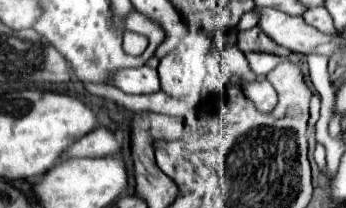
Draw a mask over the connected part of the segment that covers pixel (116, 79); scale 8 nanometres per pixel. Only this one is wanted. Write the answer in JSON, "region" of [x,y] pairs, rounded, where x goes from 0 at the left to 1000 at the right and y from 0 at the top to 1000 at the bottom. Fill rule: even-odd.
{"region":[[[422,308],[399,327],[329,337],[312,404],[347,423],[364,452],[439,452],[462,433],[457,346]]]}

